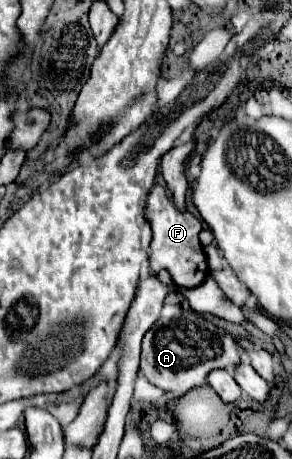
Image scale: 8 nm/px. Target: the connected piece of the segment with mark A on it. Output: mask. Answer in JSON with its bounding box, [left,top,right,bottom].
[141,312,239,398]

